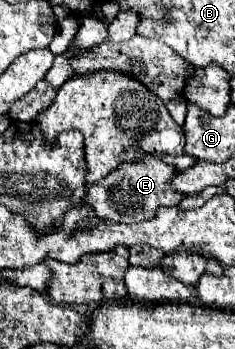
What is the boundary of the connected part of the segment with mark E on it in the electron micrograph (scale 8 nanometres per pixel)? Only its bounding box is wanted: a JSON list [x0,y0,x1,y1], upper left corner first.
[86,154,184,224]

